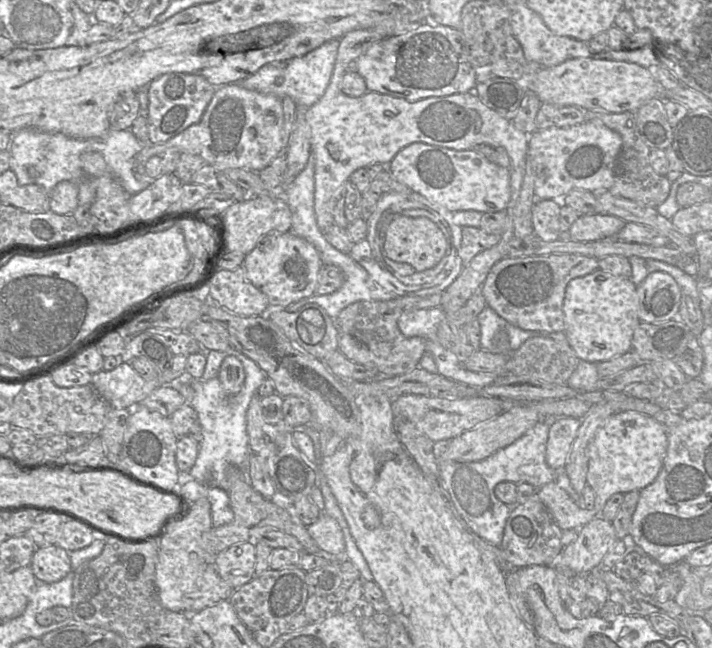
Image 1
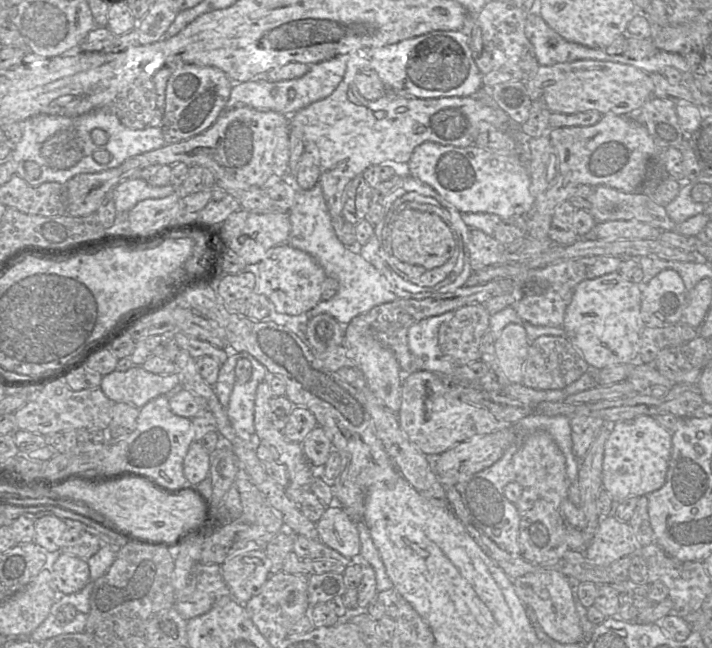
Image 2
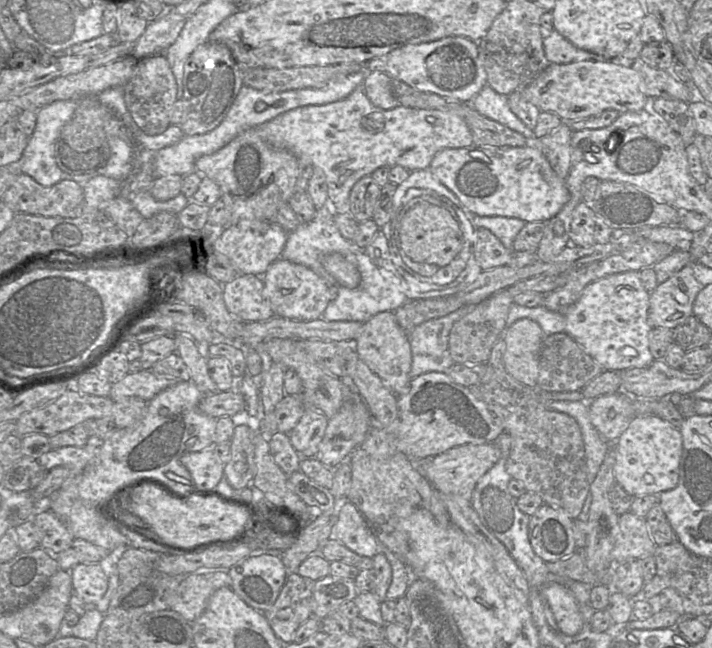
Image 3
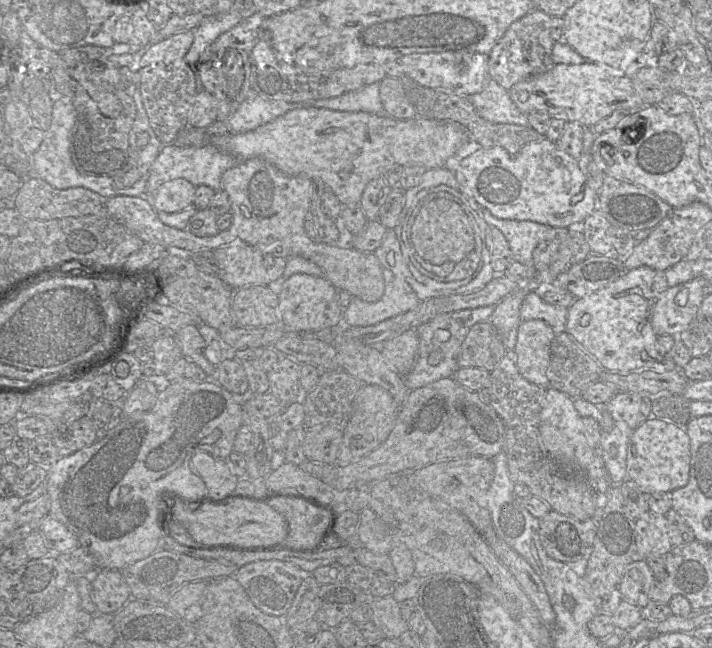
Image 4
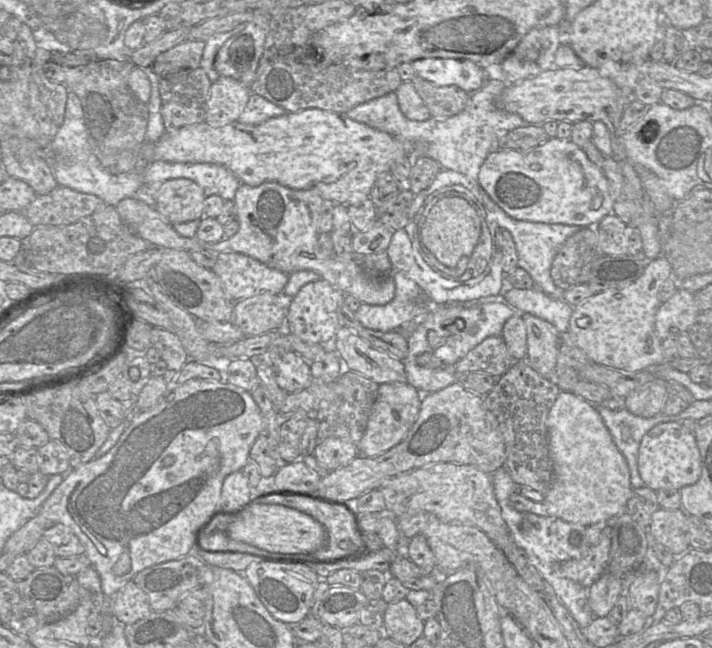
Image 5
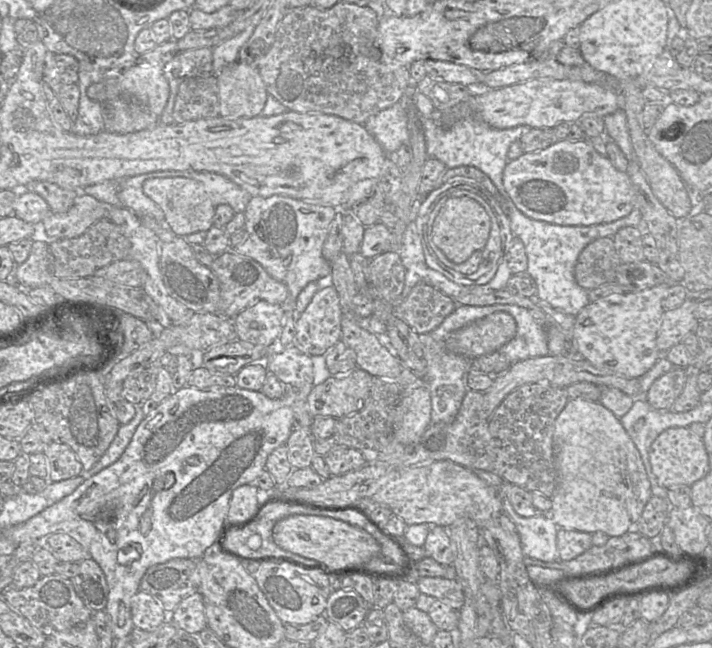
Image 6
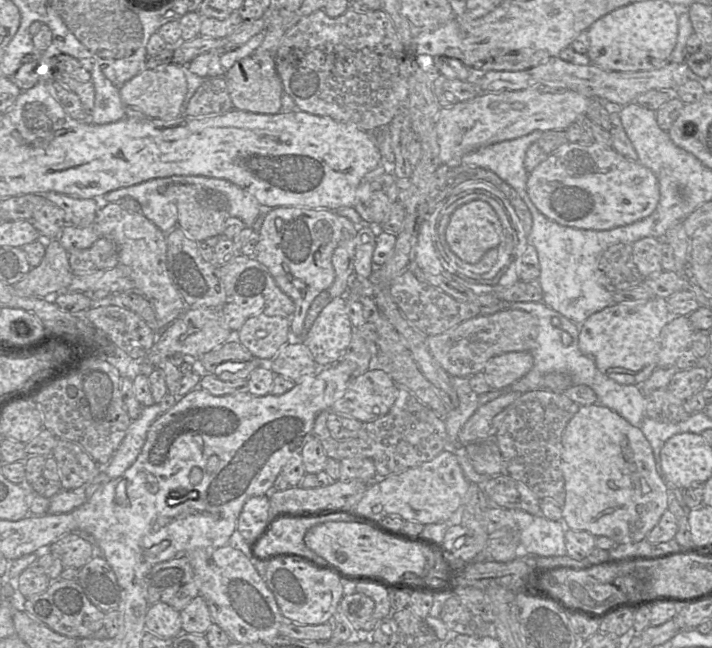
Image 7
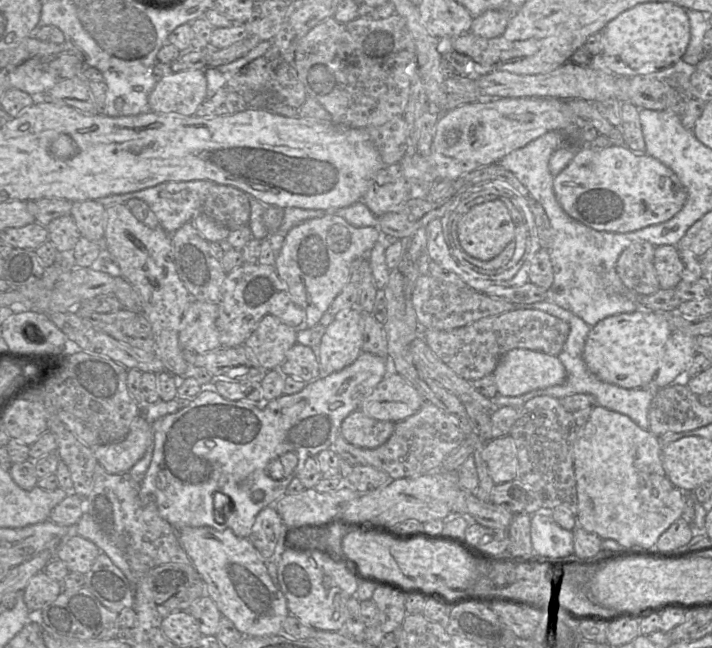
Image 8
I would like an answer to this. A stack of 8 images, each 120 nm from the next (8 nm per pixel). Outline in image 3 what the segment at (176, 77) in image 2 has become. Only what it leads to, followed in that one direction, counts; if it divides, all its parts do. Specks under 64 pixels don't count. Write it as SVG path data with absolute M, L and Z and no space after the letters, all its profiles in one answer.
M207 41L198 46L184 64L183 77L178 90L178 99L185 101L188 105L188 116L179 125L184 136L205 134L216 128L227 115L243 85L243 67L236 62L226 45Z

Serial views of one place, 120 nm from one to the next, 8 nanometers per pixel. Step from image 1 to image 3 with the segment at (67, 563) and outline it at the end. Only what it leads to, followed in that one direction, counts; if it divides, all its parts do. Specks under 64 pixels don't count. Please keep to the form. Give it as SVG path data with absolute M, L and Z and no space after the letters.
M79 564L70 570L74 595L95 607L107 593L108 577L100 564Z

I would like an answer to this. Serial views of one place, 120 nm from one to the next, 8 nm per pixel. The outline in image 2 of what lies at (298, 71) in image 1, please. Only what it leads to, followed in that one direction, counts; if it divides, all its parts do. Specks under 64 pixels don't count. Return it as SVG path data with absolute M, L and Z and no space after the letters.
M338 55L332 59L309 65L310 69L307 73L291 80L271 82L257 78L246 82L236 82L232 85L226 109L249 106L257 110L275 111L291 116L310 104L331 95L344 77L348 59L349 55Z

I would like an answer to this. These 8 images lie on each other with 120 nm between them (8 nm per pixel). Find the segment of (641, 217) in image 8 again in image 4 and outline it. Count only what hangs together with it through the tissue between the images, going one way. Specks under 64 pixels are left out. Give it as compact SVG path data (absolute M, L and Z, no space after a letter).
M547 138L525 145L515 155L502 147L482 147L463 158L454 173L459 190L474 198L500 219L529 220L550 227L569 227L571 224L583 222L596 209L596 193L588 184L578 161L559 150Z

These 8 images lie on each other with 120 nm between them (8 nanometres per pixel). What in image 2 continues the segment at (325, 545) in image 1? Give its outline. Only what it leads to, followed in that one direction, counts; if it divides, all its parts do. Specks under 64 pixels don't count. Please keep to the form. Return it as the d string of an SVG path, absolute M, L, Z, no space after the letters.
M326 507L322 517L316 522L318 539L326 546L347 558L358 556L361 543L357 525L343 508Z

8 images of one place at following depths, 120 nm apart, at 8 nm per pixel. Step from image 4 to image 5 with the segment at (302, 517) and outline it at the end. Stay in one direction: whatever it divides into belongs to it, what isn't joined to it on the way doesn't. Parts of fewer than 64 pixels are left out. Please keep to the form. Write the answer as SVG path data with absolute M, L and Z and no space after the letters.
M270 496L263 501L266 503L276 502L282 506L298 510L305 513L325 528L326 531L326 543L318 551L312 554L294 554L303 558L333 558L340 560L355 560L365 556L366 549L363 537L357 526L356 514L354 514L345 505L339 504L326 504L300 497L282 497L282 496Z

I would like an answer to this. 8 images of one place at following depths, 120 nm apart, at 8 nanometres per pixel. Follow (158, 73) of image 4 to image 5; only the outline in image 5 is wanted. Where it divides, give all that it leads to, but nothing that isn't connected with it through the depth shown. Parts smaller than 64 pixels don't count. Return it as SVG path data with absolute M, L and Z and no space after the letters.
M200 67L160 77L161 116L166 134L205 121L211 85L209 77Z

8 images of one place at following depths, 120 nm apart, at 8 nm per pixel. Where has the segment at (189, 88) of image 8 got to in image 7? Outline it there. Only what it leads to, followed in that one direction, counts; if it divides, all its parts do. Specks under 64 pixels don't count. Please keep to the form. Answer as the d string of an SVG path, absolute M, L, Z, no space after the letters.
M169 64L156 69L145 69L126 82L120 89L120 97L127 108L140 111L151 119L163 121L181 117L181 106L187 93L186 66Z

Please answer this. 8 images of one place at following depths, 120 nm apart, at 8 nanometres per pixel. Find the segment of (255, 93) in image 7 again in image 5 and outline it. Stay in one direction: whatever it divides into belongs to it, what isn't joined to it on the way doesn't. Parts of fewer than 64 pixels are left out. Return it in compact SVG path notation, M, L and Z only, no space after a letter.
M220 76L212 83L205 121L212 127L221 127L238 121L252 91L240 81Z

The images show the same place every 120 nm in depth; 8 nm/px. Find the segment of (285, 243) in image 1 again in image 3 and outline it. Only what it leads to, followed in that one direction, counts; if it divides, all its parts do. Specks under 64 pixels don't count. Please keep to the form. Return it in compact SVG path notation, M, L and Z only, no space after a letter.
M282 257L275 260L264 274L255 275L264 284L264 296L275 316L296 321L321 319L329 304L329 285L310 268Z

